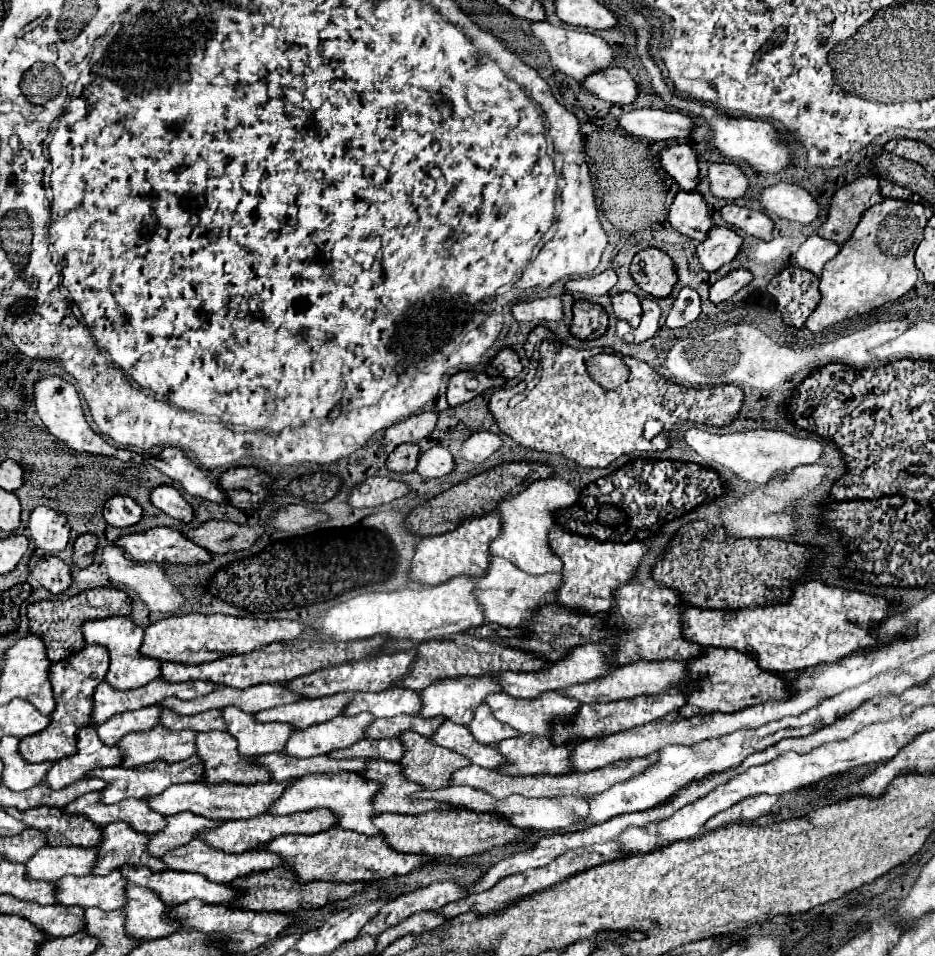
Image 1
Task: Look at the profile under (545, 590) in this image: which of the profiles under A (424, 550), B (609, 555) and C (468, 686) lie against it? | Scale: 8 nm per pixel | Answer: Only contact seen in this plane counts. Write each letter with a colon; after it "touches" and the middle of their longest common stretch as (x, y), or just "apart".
A: touches (486, 568)
B: touches (558, 588)
C: apart

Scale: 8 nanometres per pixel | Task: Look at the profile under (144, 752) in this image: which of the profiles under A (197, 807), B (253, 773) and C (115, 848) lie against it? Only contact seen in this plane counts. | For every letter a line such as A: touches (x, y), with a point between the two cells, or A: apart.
A: apart
B: touches (195, 743)
C: apart

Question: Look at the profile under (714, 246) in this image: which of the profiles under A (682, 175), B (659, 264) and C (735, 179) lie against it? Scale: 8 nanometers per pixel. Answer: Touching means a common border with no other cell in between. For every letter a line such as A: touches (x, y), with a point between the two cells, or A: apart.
A: apart
B: apart
C: apart

